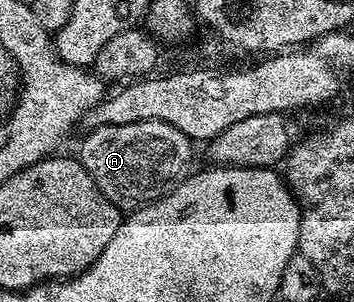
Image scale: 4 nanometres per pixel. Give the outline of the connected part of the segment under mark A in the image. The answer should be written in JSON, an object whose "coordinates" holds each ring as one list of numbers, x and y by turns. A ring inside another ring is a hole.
{"coordinates":[[165,122,97,126,80,142,78,160,94,176,94,184,121,211,131,212,178,188,192,166,193,139]]}

